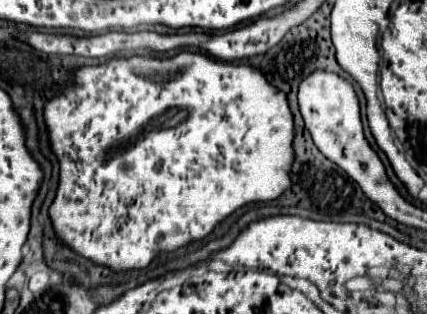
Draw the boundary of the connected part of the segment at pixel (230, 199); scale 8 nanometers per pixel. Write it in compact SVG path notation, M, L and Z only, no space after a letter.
M177 53L173 57L131 57L131 59L111 59L99 67L81 67L75 71L75 81L67 83L63 91L51 99L45 107L45 123L49 127L51 145L61 165L59 189L53 205L49 207L49 215L53 227L61 241L69 245L79 255L99 263L109 265L117 271L121 269L143 269L159 251L175 251L189 241L199 241L213 231L213 227L231 215L235 209L251 203L251 201L271 201L277 199L287 189L287 167L291 167L291 135L293 131L293 115L289 111L287 99L281 91L275 91L259 75L259 71L247 65L231 65L219 63L203 53Z

